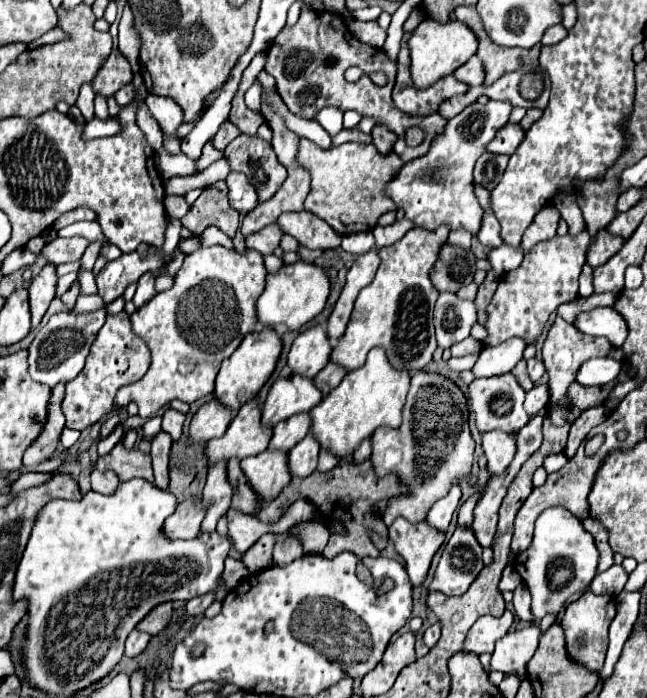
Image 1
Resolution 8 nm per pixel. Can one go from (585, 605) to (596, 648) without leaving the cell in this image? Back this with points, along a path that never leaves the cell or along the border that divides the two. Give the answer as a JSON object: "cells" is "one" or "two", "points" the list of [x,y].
{"cells":"one","points":[[591,627]]}

